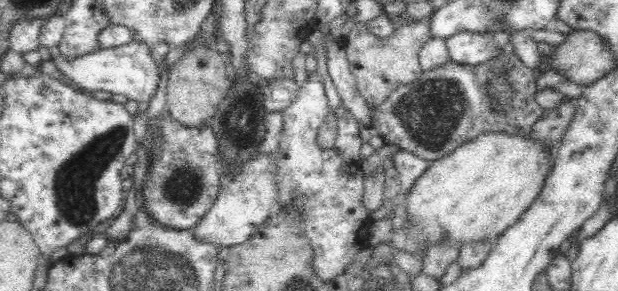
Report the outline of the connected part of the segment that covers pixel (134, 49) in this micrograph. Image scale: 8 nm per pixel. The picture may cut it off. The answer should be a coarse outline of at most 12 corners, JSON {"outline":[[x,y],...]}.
{"outline":[[135,41],[72,58],[61,75],[90,92],[149,102],[159,64]]}

